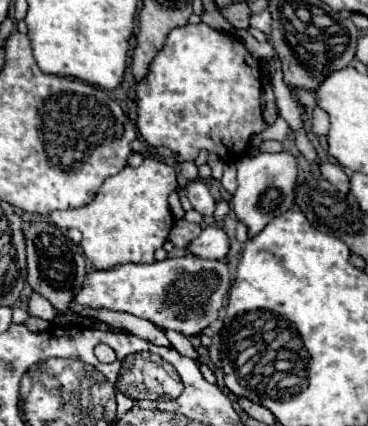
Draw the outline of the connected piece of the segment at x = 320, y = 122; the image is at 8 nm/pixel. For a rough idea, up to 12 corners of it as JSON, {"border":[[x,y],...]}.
{"border":[[320,107],[314,109],[312,125],[318,137],[328,135],[328,113]]}

